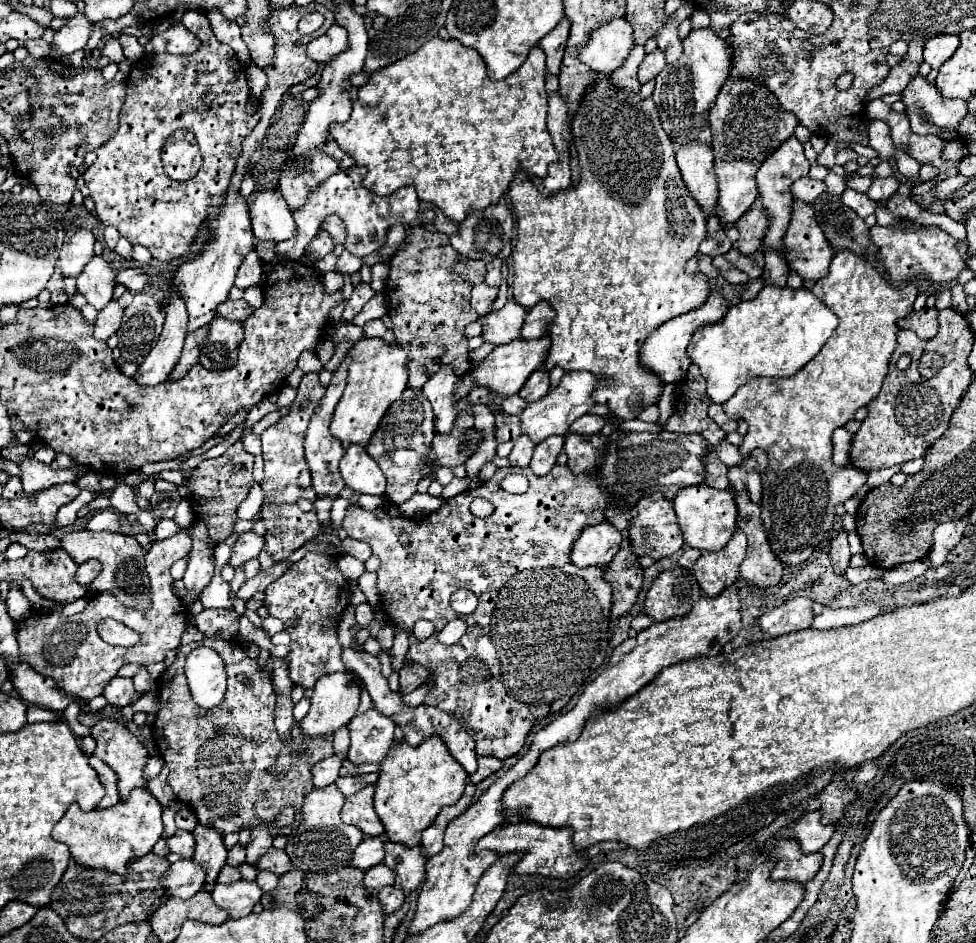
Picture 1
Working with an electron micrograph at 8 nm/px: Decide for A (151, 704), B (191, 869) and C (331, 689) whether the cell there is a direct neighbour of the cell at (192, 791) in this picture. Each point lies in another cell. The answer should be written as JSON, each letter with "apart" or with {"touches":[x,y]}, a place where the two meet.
{"A":{"touches":[160,702]},"B":"apart","C":{"touches":[309,737]}}

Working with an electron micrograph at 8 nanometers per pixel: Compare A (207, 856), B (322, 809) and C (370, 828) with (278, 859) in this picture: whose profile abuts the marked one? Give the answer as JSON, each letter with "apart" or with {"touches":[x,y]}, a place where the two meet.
{"A":"apart","B":{"touches":[289,858]},"C":"apart"}

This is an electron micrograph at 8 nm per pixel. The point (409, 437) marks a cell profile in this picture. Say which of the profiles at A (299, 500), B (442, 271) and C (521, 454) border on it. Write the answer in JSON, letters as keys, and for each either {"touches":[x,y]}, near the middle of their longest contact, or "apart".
{"A":"apart","B":{"touches":[414,389]},"C":"apart"}

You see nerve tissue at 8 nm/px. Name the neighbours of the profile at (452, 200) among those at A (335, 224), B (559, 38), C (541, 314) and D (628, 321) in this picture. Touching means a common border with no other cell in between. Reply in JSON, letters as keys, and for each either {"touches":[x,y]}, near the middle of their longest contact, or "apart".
{"A":"apart","B":{"touches":[544,57]},"C":"apart","D":{"touches":[515,176]}}

